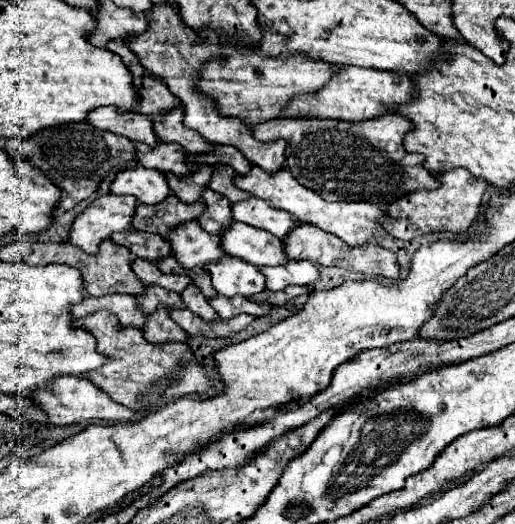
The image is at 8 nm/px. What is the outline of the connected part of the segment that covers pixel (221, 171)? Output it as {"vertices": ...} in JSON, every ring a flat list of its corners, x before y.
{"vertices":[[214,165,214,173,212,173,212,179,210,179,208,187,212,191,218,191,220,195,228,197,232,203,244,201,244,199,250,197,246,191,242,191,234,185,234,169,228,167,228,165]]}

